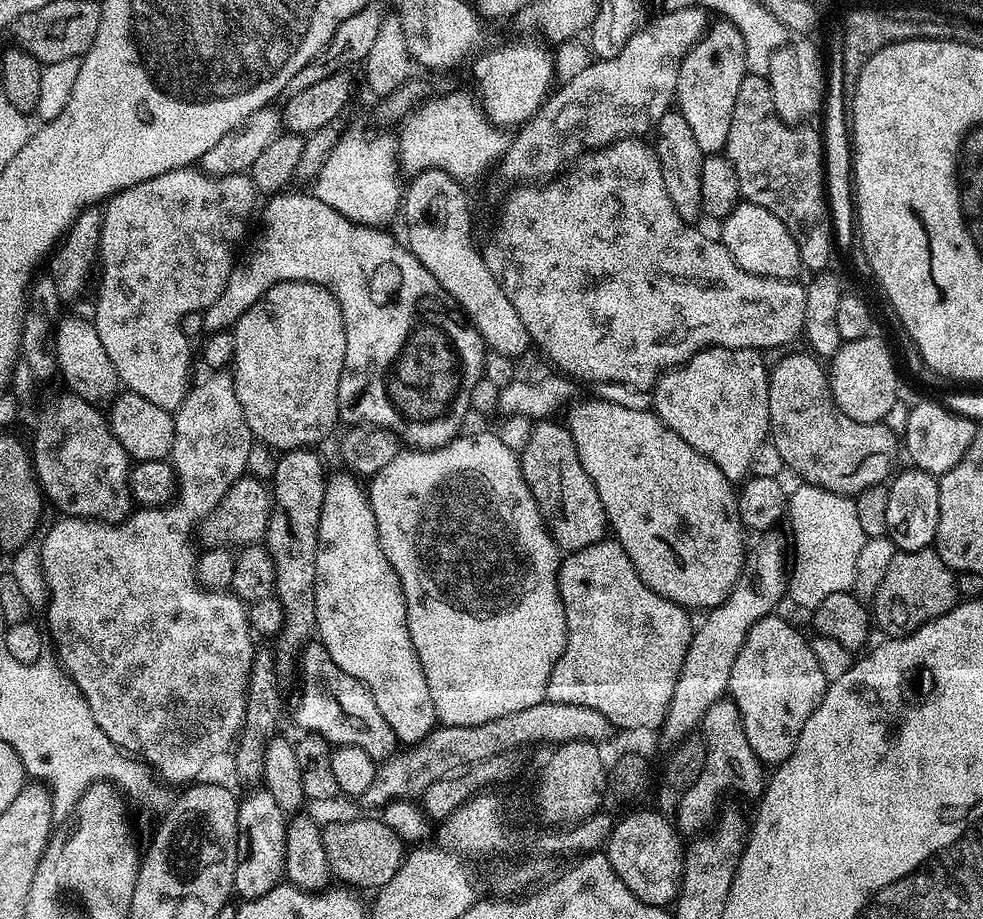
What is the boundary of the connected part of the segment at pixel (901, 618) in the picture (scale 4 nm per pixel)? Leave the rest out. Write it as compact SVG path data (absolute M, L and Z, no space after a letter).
M929 546L913 552L896 551L894 558L890 558L890 567L882 577L882 586L878 586L870 608L874 613L875 627L877 624L885 637L895 638L908 636L926 626L926 622L942 618L942 614L956 607L960 599L956 573L946 566L946 562L942 562L935 547Z

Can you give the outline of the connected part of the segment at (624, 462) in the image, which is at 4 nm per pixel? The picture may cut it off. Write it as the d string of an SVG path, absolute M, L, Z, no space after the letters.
M584 400L581 404L573 403L567 409L566 427L576 443L578 459L582 468L586 470L586 474L590 476L590 480L597 487L598 497L602 500L602 506L605 507L607 527L614 539L622 546L622 550L626 550L626 554L630 558L634 570L638 570L642 582L646 582L646 586L650 586L650 590L662 594L662 598L680 604L683 608L689 610L717 608L732 593L733 586L736 585L741 572L746 568L746 543L744 544L746 529L738 514L737 489L730 477L722 474L722 470L718 470L718 466L714 466L714 462L710 462L710 458L698 454L698 450L694 450L694 446L687 444L681 436L674 434L674 430L670 430L670 426L663 424L656 417L655 411L645 408L631 408L628 404L615 404L612 400Z

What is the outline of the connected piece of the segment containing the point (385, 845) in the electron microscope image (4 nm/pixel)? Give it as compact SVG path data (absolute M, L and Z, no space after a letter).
M364 815L368 816L360 816L357 820L336 820L333 824L328 825L325 823L320 837L322 838L322 846L326 850L328 869L341 885L352 890L357 890L356 888L378 890L382 886L386 886L386 882L390 882L390 878L394 878L394 874L398 874L400 864L406 855L406 844L405 841L398 838L398 834L394 834L394 830L390 830L390 826L386 826L384 819L376 817L375 820L372 817L375 815Z

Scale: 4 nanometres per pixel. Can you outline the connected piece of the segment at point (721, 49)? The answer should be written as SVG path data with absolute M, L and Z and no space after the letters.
M720 18L716 21L684 55L674 101L675 107L682 114L682 118L686 118L695 141L705 154L723 153L726 138L730 135L734 98L738 98L738 86L742 86L742 78L746 74L742 36L728 19Z

